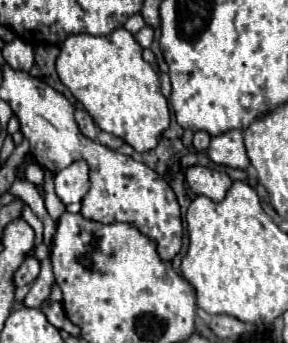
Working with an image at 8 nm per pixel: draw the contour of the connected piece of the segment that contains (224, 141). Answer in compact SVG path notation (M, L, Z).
M237 129L213 137L211 145L207 149L207 155L213 163L225 165L225 167L247 169L247 165L249 165L249 157L247 157L245 145L243 145L243 133Z

